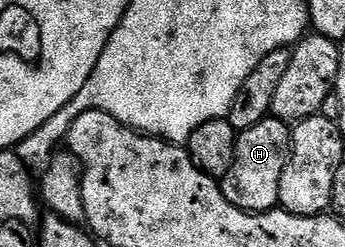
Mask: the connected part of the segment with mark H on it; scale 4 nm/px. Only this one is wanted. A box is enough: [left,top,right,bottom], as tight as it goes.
[221,118,291,212]

